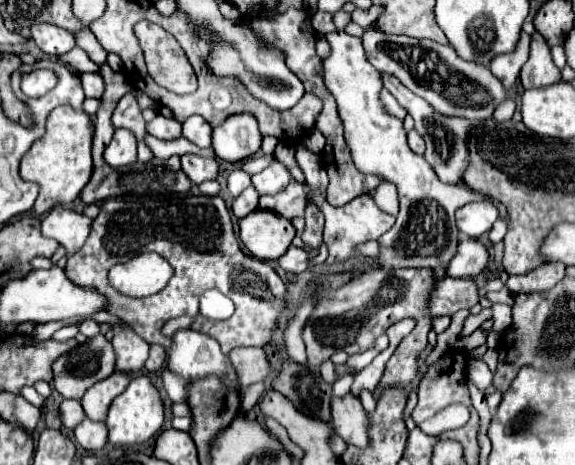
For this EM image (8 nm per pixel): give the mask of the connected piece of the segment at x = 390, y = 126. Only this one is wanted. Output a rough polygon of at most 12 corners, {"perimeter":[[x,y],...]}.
{"perimeter":[[326,34],[322,78],[356,168],[398,188],[374,268],[448,268],[454,212],[438,180],[380,104],[360,38]]}

